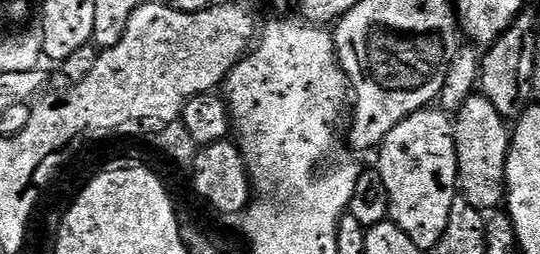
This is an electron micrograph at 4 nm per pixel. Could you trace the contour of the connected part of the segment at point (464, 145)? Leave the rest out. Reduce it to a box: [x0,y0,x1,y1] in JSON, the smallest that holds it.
[454,94,512,212]

